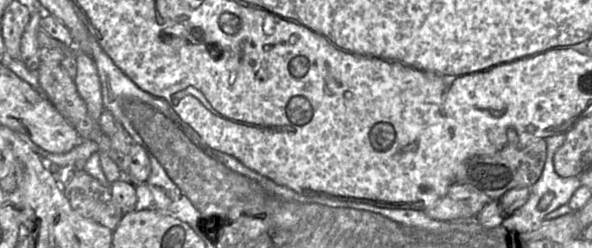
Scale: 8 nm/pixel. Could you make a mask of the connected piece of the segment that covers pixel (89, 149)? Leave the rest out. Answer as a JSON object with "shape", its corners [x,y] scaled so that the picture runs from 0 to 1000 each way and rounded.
{"shape":[[[46,544],[34,548],[68,633],[69,649],[79,661],[79,685],[88,698],[105,673],[125,673],[127,690],[142,685],[149,637],[167,609],[167,589],[162,573],[135,560],[133,577],[120,609],[108,621],[91,621],[63,589]]]}

